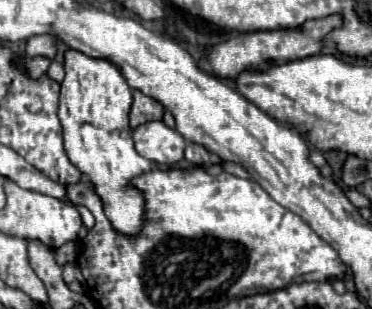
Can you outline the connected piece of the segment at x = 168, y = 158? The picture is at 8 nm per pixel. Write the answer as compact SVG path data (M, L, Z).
M162 120L146 122L134 130L136 152L158 164L174 164L184 158L186 140Z

